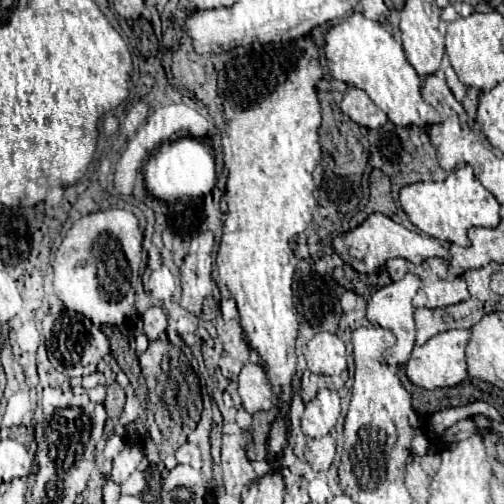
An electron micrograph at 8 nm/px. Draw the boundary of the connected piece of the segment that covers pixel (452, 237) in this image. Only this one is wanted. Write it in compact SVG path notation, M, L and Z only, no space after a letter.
M468 164L454 170L444 182L414 182L404 186L400 190L400 206L406 212L408 220L424 234L460 246L470 244L466 236L468 228L472 226L494 228L500 222L498 200L486 188L482 188L476 176L472 176L472 166Z

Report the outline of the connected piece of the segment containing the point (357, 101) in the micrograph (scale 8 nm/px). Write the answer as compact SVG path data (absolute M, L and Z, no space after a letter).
M348 88L340 108L346 116L364 128L380 128L388 120L388 116L368 98L368 94L358 88Z

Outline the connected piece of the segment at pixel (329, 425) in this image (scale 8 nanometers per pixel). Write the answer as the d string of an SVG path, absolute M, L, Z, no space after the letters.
M322 388L314 400L306 404L302 414L302 432L306 438L322 438L332 432L340 416L340 398L334 390Z

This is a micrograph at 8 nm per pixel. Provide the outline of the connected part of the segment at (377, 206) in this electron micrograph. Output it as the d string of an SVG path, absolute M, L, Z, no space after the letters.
M382 170L370 172L370 202L366 206L368 212L382 212L386 216L396 214L394 200L390 198L390 178Z

